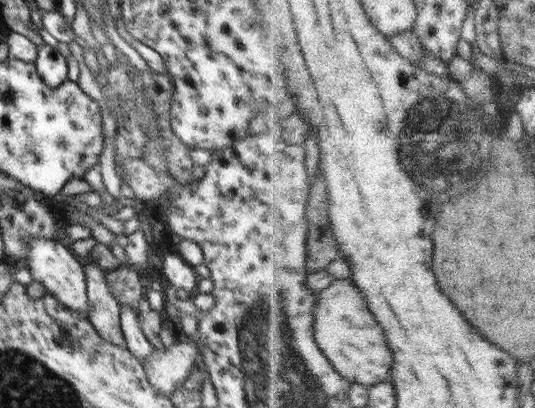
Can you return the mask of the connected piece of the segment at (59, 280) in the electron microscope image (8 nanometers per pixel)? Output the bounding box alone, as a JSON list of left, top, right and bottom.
[26,237,88,318]

